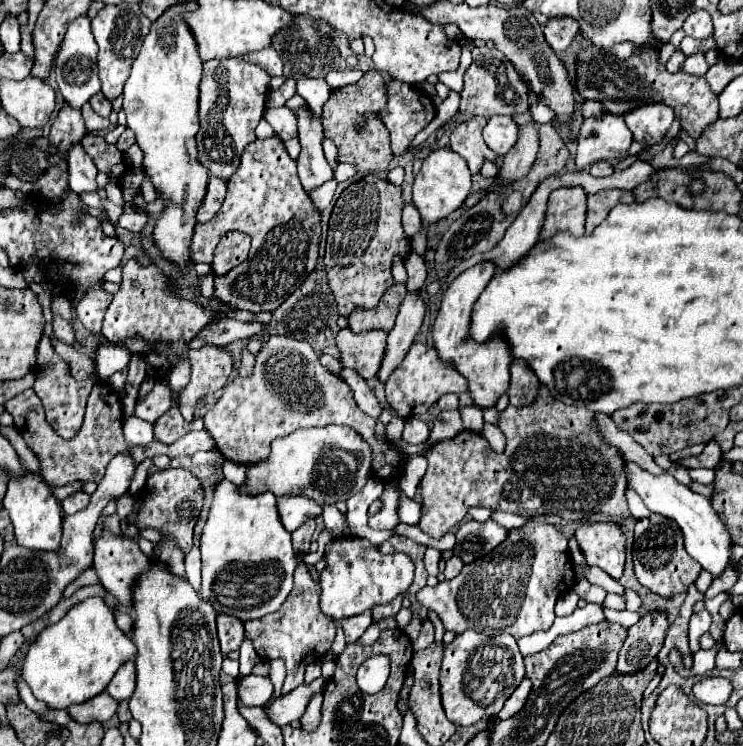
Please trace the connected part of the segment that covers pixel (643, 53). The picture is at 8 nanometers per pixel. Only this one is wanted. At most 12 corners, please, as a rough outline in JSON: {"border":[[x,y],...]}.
{"border":[[578,48],[574,86],[620,116],[676,110],[694,140],[718,120],[702,76],[666,72],[656,48],[620,60]]}

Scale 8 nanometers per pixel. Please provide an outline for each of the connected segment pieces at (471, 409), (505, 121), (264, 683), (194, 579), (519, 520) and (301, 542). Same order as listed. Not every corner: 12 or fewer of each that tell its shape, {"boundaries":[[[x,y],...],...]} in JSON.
{"boundaries":[[[466,406],[462,414],[464,430],[482,432],[484,418],[476,406]],[[510,116],[488,118],[482,136],[490,150],[506,156],[518,140]],[[246,676],[240,700],[264,706],[274,688],[268,676]],[[199,537],[186,554],[186,578],[198,592],[201,588]],[[500,510],[492,512],[492,520],[506,530],[520,528],[528,518],[518,514],[506,514]],[[314,518],[304,522],[292,534],[294,554],[306,554],[312,534]]]}

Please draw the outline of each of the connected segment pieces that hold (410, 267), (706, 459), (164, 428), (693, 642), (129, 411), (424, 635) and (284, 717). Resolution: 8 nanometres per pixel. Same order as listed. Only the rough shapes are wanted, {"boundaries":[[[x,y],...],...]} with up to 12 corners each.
{"boundaries":[[[408,254],[406,270],[410,294],[420,292],[426,264],[418,254]],[[708,442],[698,458],[700,468],[714,468],[722,452],[716,442]],[[174,406],[154,424],[156,440],[172,444],[192,430],[202,418],[184,422]],[[706,610],[690,618],[689,648],[700,650],[700,636],[708,632],[712,618]],[[128,386],[122,400],[124,416],[134,414],[139,387]],[[424,618],[418,638],[412,642],[414,652],[434,642],[434,624]],[[326,678],[302,684],[264,708],[282,726],[304,714],[310,696],[322,692]]]}

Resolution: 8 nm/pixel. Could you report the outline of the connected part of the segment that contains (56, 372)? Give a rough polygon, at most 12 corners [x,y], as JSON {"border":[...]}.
{"border":[[44,334],[34,392],[66,440],[80,432],[94,382],[76,380]]}

